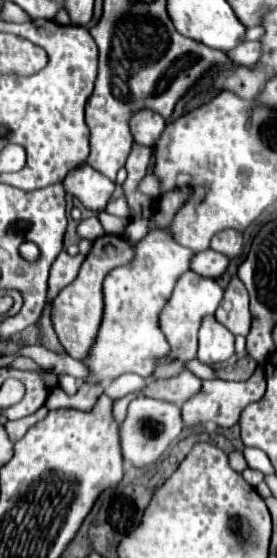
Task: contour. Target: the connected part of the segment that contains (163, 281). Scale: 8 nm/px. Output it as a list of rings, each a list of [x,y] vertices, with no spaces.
[[[152,229],[144,239],[134,245],[134,259],[122,267],[112,269],[104,279],[104,319],[98,339],[84,359],[92,375],[86,381],[106,383],[122,373],[136,373],[150,377],[154,371],[154,357],[164,357],[170,345],[158,325],[158,315],[162,313],[174,285],[182,273],[190,271],[190,261],[196,251],[178,245],[170,229]]]

